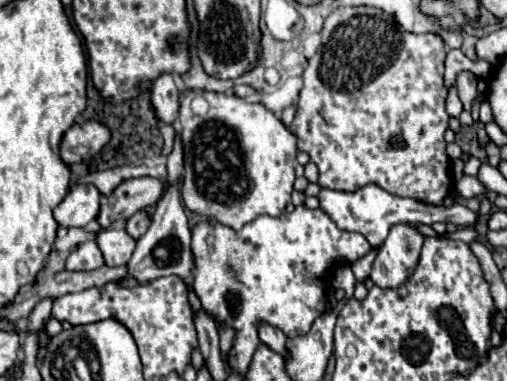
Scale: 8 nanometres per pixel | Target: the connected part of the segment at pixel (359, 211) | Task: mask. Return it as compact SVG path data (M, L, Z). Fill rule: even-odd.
M364 186L358 192L336 192L322 188L318 194L320 208L334 220L336 226L348 232L360 232L374 250L378 250L384 244L384 238L388 236L388 230L400 222L412 222L412 224L434 224L434 222L452 222L456 226L476 226L478 214L462 204L454 204L450 208L444 206L430 206L422 204L410 198L392 196L386 190L380 190L380 186Z

